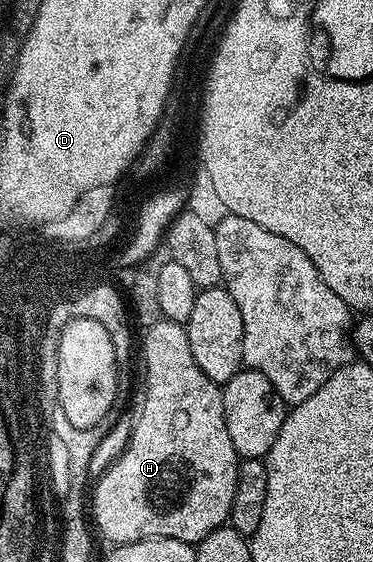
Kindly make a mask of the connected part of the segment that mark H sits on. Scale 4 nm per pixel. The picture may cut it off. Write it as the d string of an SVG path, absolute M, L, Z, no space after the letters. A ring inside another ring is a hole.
M161 319L155 325L144 328L145 334L145 400L141 403L141 412L137 415L137 424L133 427L133 436L125 447L125 452L110 465L105 471L105 476L97 483L97 488L91 491L91 519L101 530L105 539L110 539L110 544L134 543L140 539L174 539L194 545L201 542L215 529L229 523L231 501L235 501L235 481L237 480L237 465L239 456L235 453L235 445L231 445L231 436L227 434L227 421L223 413L223 397L221 387L199 365L195 365L195 357L191 357L191 341L187 341L184 326L173 323L170 319Z

